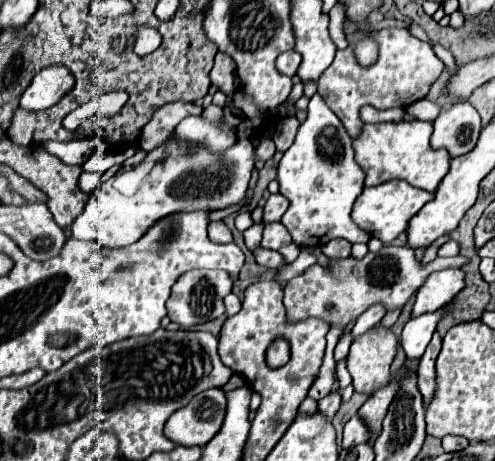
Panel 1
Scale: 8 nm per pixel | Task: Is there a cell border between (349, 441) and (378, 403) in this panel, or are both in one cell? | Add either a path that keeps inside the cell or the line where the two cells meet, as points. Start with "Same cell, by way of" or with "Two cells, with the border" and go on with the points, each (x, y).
Two cells, with the border (358, 414), (360, 414), (364, 418), (364, 421), (368, 424), (368, 427), (371, 429), (372, 436), (369, 442)

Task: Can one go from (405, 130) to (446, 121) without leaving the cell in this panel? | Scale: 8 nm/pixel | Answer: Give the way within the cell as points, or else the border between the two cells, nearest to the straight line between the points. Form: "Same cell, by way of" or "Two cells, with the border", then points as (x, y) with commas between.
Two cells, with the border (433, 123), (433, 133), (430, 139), (430, 145), (434, 149), (447, 149), (451, 158)

